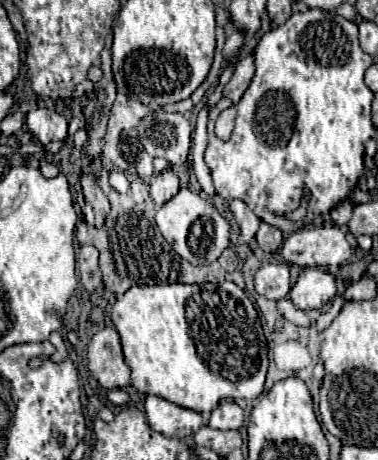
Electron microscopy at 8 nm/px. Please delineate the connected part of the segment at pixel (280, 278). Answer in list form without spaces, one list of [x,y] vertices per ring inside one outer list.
[[[268,263],[258,269],[254,279],[256,291],[268,299],[282,299],[290,293],[290,273],[286,263]]]

